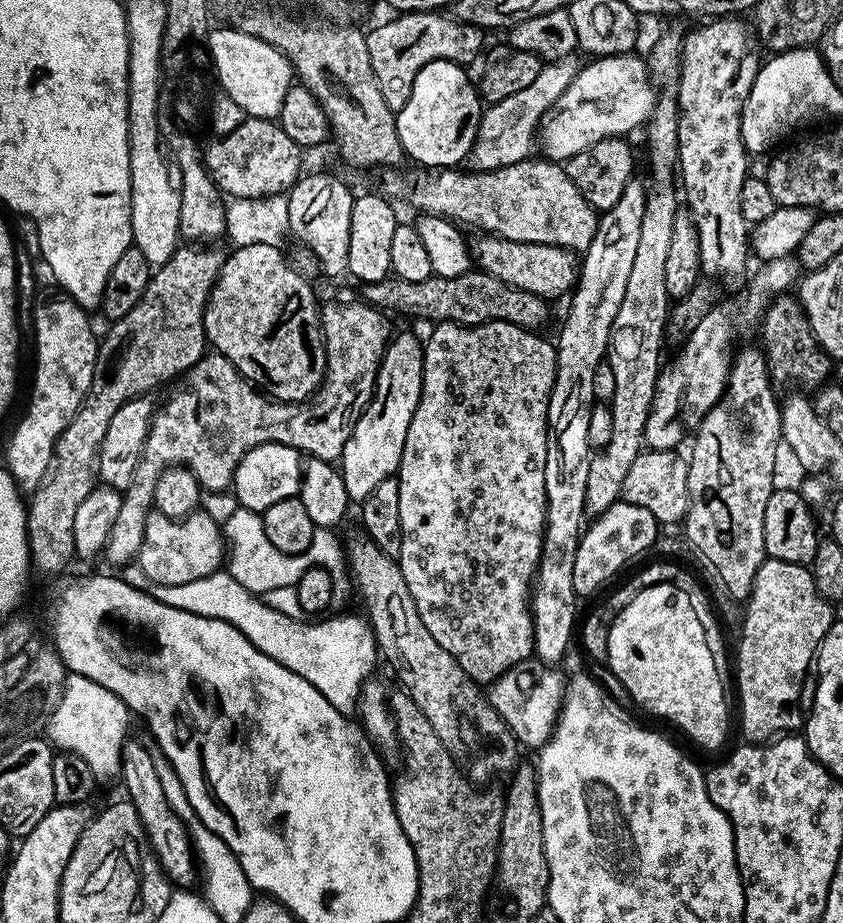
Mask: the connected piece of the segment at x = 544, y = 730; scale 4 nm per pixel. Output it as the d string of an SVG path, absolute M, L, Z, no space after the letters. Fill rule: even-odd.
M517 666L503 672L497 680L487 685L486 695L494 710L508 723L508 729L521 745L533 750L544 747L544 743L552 737L556 722L560 718L560 707L564 704L566 676L556 666L536 666L532 672L532 689L520 692L520 679L524 676L524 668Z

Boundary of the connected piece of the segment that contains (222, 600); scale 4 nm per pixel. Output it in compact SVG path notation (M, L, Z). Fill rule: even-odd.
M221 570L202 578L198 611L206 618L214 618L234 626L262 654L274 658L286 670L306 678L340 712L352 714L360 702L360 689L373 675L372 667L378 664L378 649L372 626L363 615L332 616L320 618L317 624L295 620L267 604L267 599L246 590L227 570Z

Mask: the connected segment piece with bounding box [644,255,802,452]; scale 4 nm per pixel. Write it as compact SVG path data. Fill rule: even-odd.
M795 255L780 257L761 263L756 273L751 273L743 293L744 301L740 308L731 308L725 302L716 304L706 314L706 318L695 327L694 332L683 341L679 349L680 357L673 364L665 363L660 370L656 383L654 402L644 427L644 444L657 452L671 452L679 449L684 440L684 408L692 408L693 421L699 422L702 417L720 401L728 383L730 351L728 343L736 332L736 324L752 324L761 319L762 313L776 299L787 293L788 288L801 279L802 269Z

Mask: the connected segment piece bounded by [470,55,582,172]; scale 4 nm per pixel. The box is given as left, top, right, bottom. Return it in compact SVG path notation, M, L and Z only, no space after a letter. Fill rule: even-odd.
M571 55L545 63L538 78L534 78L534 82L526 86L526 90L518 90L518 94L510 94L510 98L502 98L502 102L488 104L483 109L470 157L471 167L475 171L489 172L505 168L533 155L532 144L534 148L538 140L538 129L544 117L556 105L566 86L570 86L570 82L580 73L582 64L576 59L575 55Z

